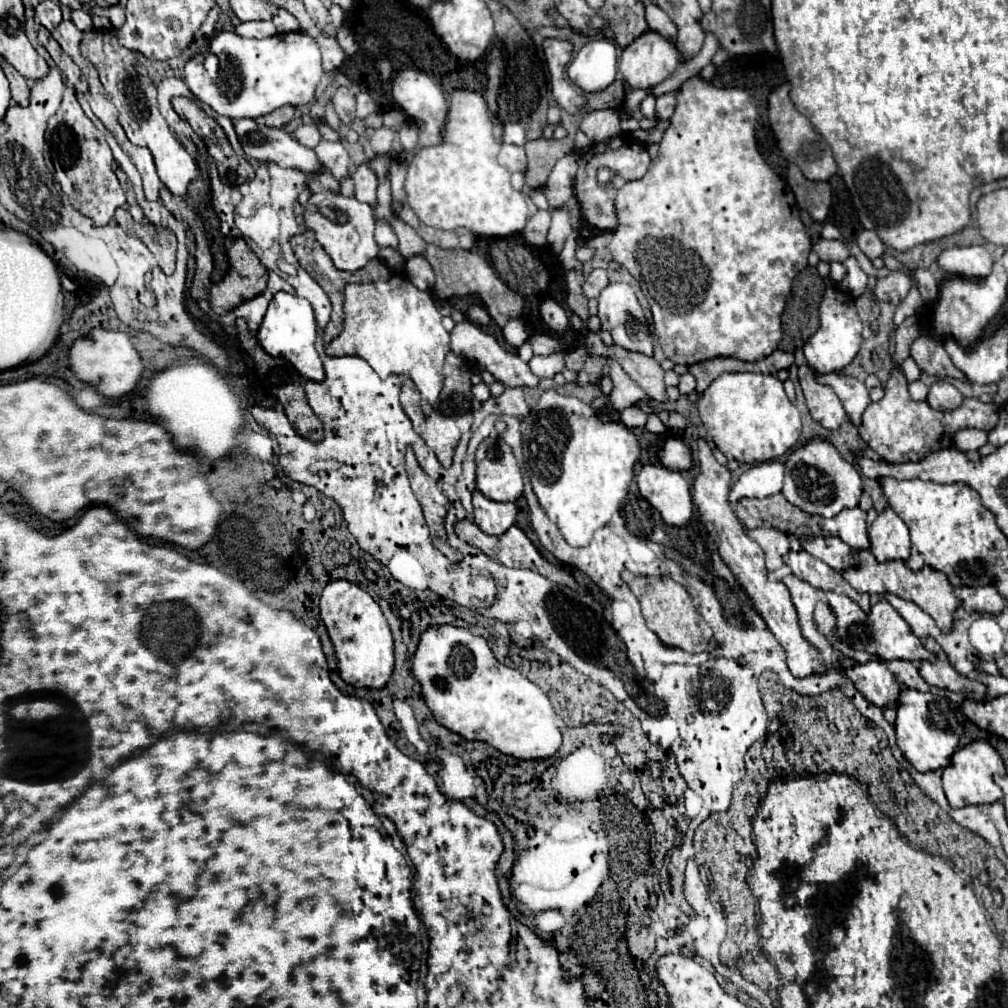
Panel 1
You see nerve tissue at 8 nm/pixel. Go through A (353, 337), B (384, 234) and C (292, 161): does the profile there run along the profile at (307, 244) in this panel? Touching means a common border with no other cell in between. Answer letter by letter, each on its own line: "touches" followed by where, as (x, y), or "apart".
A: touches (342, 314)
B: apart
C: apart

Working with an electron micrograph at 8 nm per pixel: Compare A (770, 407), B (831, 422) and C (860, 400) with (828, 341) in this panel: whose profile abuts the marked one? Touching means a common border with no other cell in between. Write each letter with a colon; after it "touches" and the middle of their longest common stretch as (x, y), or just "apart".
A: apart
B: touches (810, 366)
C: touches (828, 372)

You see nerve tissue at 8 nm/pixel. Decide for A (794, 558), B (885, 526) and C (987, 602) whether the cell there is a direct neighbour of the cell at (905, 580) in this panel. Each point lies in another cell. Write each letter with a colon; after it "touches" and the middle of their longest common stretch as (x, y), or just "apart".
A: touches (851, 585)
B: touches (884, 560)
C: touches (956, 597)

